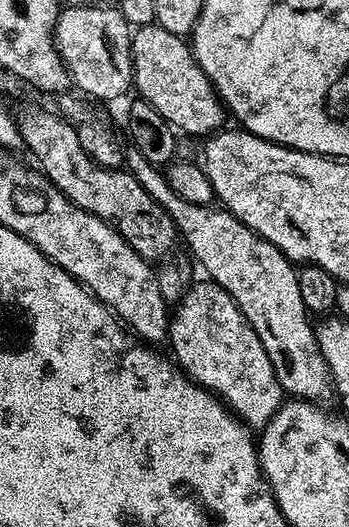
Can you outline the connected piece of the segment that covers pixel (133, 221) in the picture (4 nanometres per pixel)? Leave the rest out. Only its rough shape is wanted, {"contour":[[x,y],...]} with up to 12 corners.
{"contour":[[18,118],[26,152],[74,205],[152,263],[177,230],[126,168],[85,155],[68,118]]}

